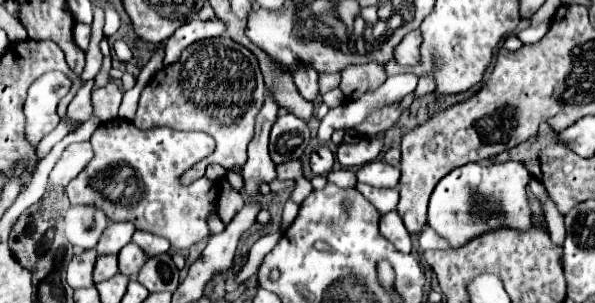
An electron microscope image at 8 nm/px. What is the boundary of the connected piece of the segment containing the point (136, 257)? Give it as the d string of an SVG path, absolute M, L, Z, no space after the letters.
M128 243L126 247L122 247L122 251L118 253L118 261L120 261L120 273L126 277L136 277L140 267L146 261L146 255L140 247L136 247L134 243Z

